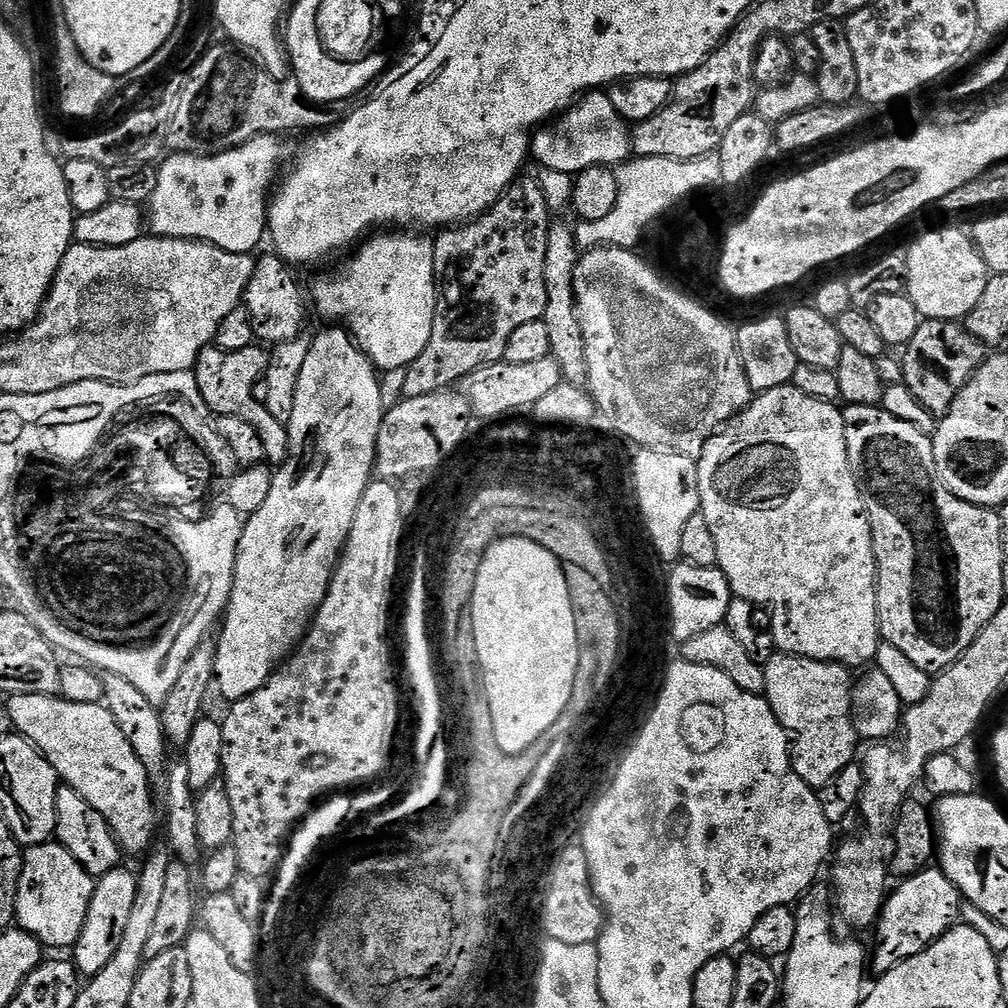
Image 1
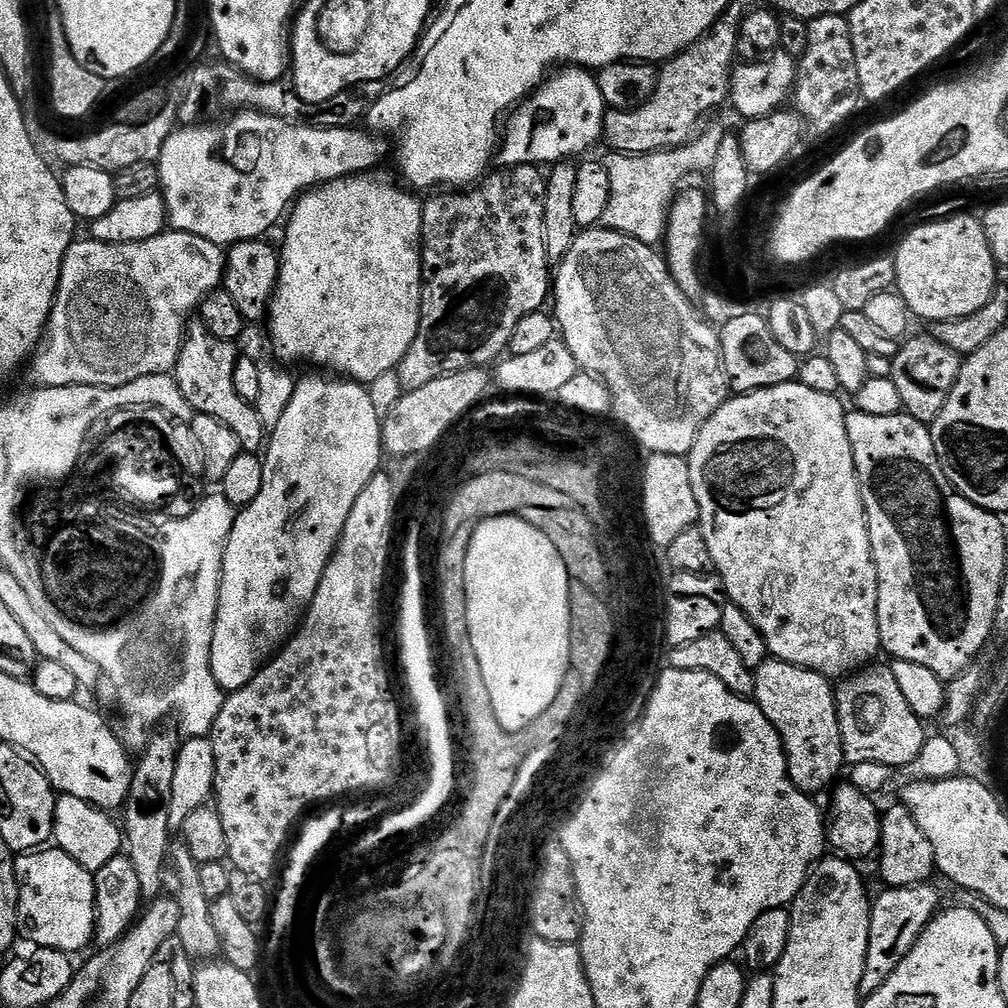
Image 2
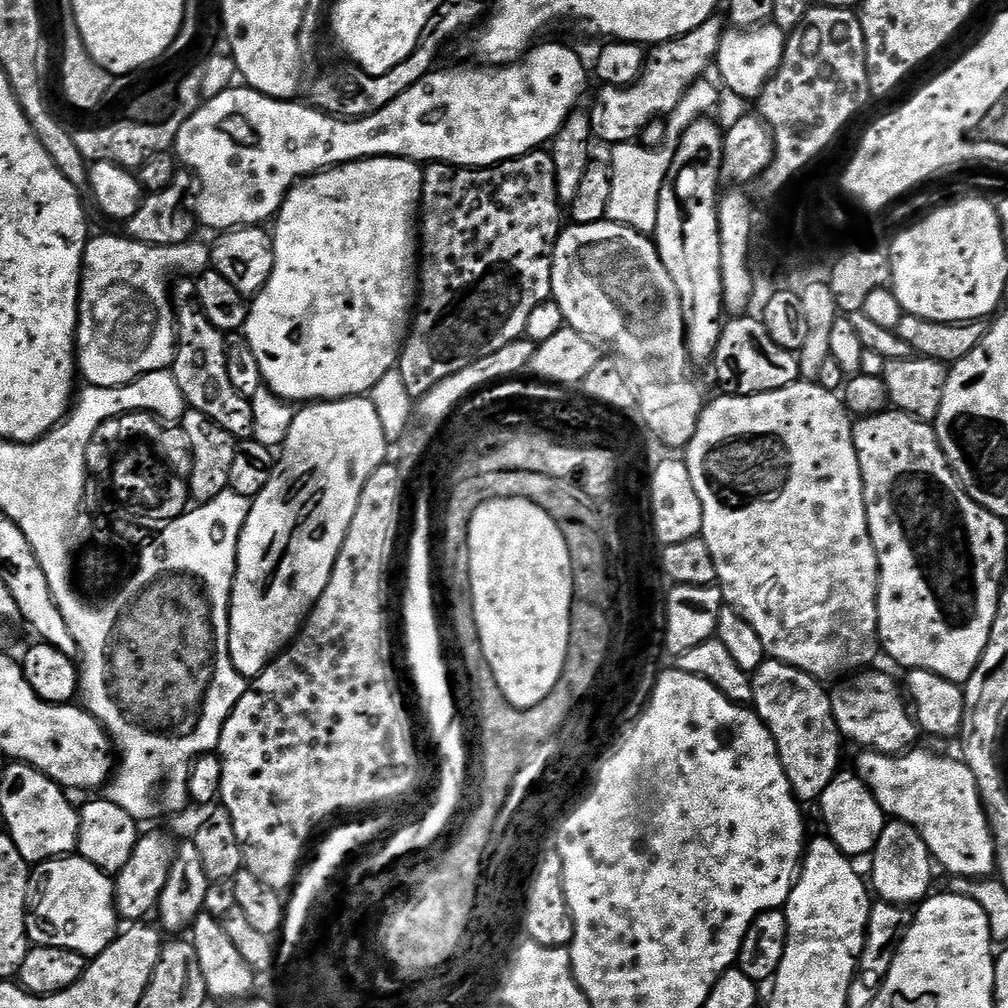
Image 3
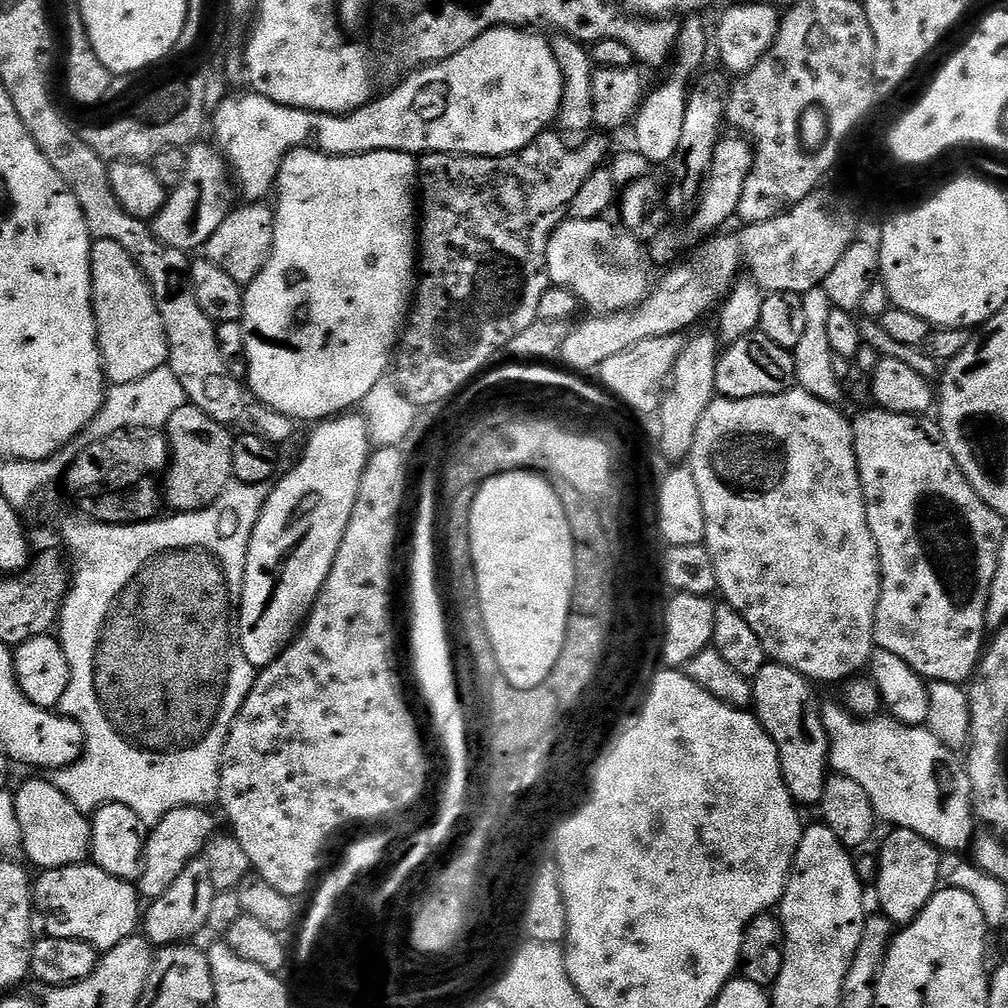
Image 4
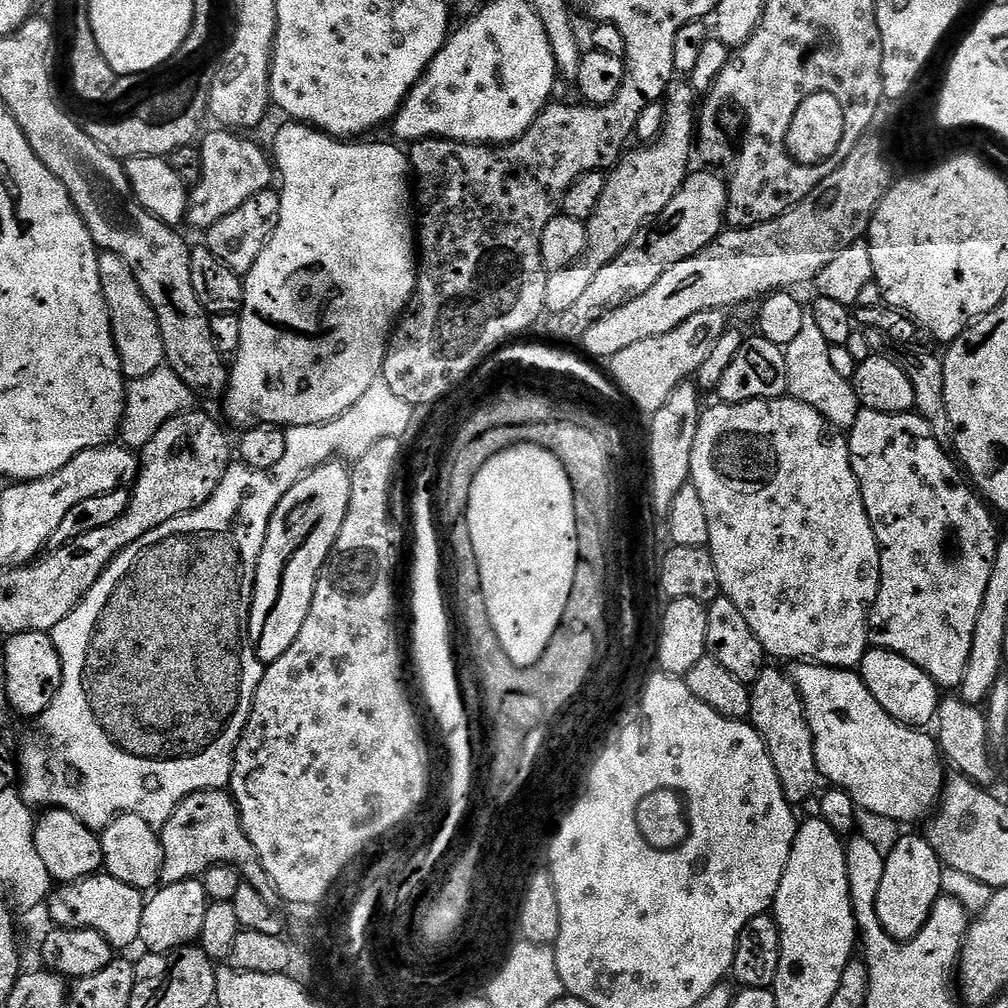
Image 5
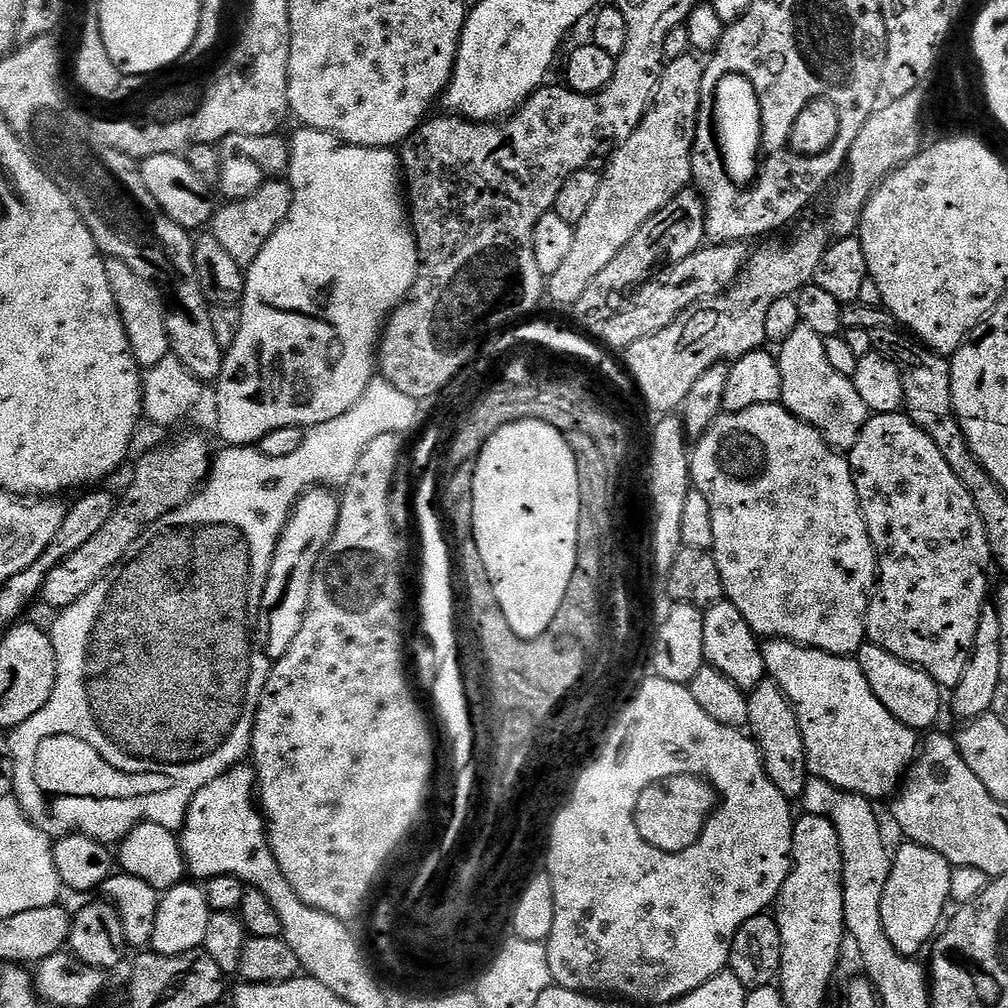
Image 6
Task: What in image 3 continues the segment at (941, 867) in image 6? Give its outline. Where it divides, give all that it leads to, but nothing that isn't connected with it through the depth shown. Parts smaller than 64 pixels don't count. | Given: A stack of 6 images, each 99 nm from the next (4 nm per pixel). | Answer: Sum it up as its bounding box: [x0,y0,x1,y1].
[870,818,933,906]

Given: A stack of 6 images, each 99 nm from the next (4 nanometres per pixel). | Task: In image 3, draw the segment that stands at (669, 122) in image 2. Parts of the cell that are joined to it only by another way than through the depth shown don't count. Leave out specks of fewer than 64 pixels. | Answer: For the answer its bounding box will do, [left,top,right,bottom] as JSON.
[590,15,726,146]

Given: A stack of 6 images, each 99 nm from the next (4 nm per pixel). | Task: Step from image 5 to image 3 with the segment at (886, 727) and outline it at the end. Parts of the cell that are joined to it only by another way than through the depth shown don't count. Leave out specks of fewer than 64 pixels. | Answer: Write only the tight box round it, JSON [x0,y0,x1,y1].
[854,750,996,878]

